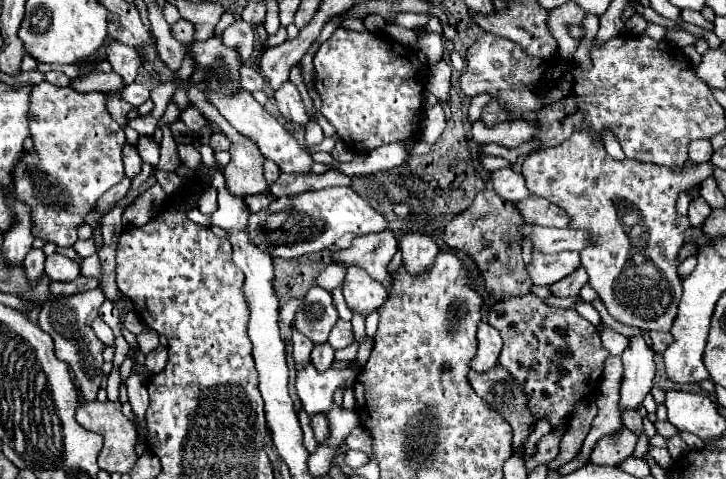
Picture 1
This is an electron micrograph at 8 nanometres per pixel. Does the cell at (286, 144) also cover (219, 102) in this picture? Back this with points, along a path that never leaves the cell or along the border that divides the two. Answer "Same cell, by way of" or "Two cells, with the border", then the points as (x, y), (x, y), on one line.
Same cell, by way of (257, 119)

